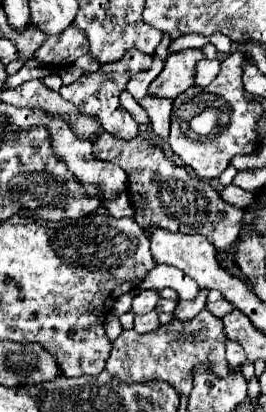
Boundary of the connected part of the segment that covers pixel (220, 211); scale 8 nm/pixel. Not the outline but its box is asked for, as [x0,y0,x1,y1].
[93,132,243,249]

